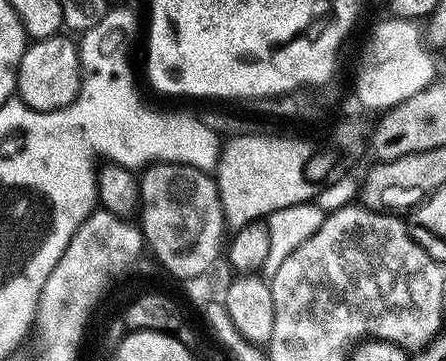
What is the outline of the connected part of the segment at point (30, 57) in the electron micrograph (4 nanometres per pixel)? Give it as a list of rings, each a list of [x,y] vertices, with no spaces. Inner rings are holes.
[[[58,34],[51,38],[34,40],[26,47],[23,62],[17,71],[16,95],[36,112],[54,112],[67,108],[76,102],[81,93],[81,63],[83,57],[76,39],[68,40],[65,34]]]

